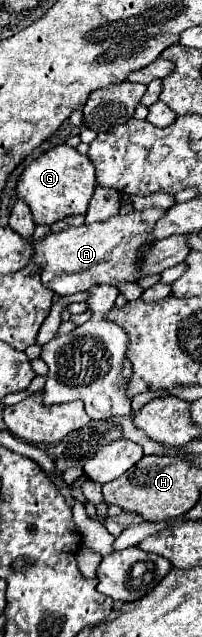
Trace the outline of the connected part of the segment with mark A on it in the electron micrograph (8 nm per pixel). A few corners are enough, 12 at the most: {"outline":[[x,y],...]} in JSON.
{"outline":[[159,208],[33,242],[57,296],[137,282]]}

